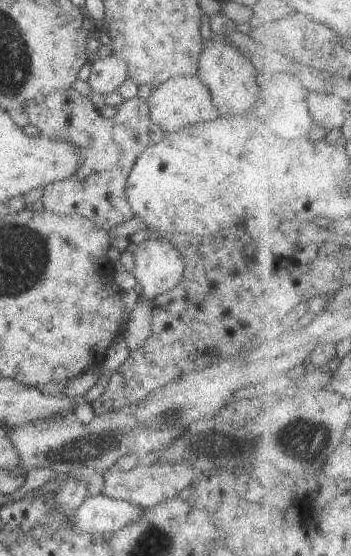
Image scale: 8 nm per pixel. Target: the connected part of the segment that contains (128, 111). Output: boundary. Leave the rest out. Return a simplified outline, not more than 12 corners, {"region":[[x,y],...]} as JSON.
{"region":[[71,88],[23,114],[78,147],[77,173],[43,186],[44,211],[108,234],[134,217],[126,183],[163,130],[147,104],[105,119]]}

